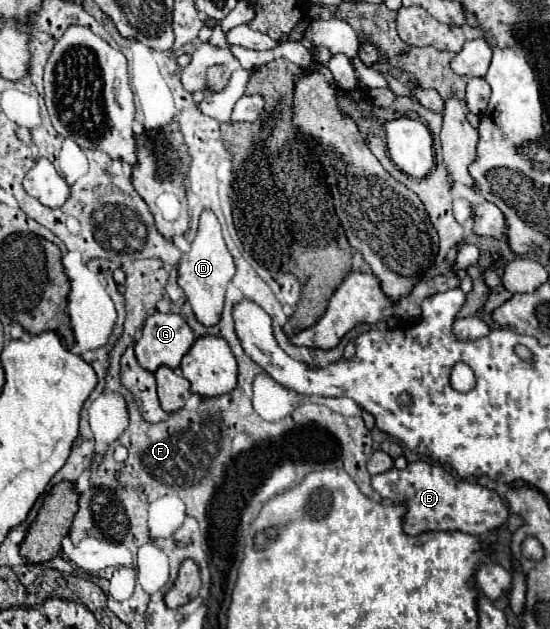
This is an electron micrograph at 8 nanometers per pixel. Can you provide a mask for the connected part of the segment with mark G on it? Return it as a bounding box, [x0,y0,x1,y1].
[134,311,196,373]

